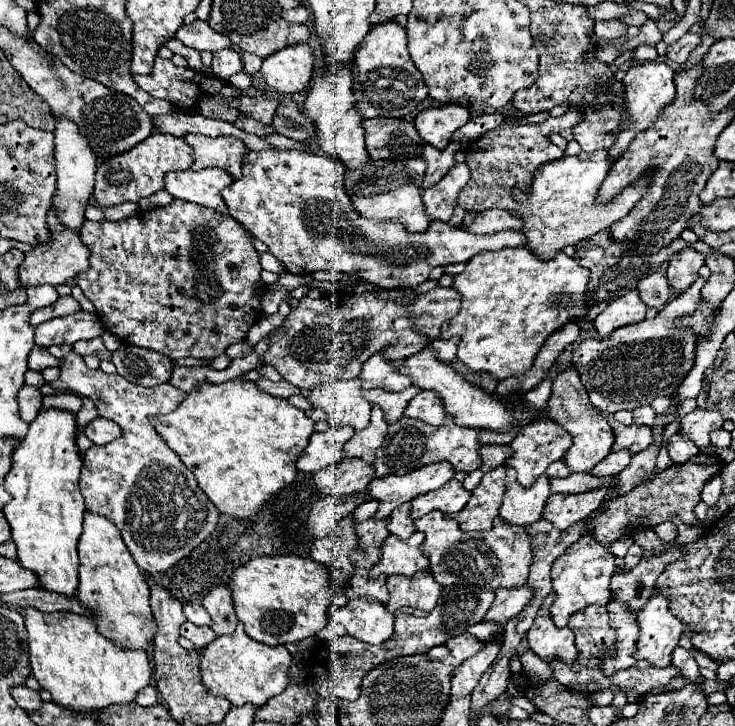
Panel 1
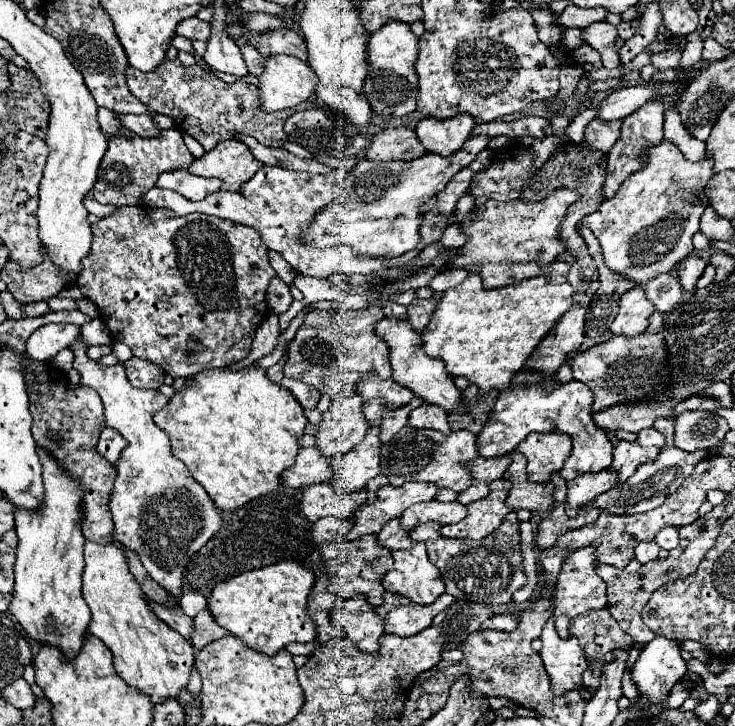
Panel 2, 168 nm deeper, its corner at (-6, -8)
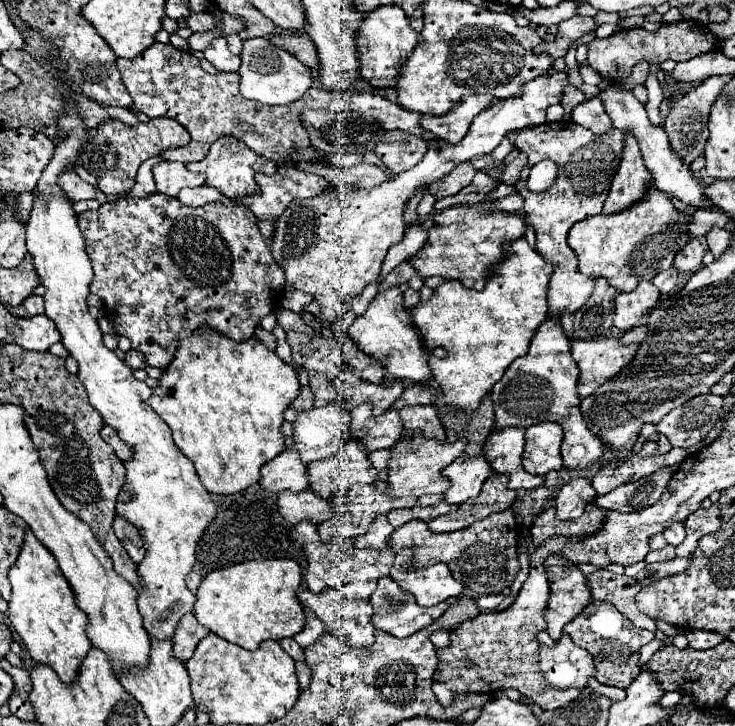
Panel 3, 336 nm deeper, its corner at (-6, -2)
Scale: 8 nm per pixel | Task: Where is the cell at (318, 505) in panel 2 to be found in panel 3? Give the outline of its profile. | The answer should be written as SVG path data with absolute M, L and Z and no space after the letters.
M311 490L293 494L293 492L279 492L277 494L277 512L289 522L311 522L311 524L321 524L323 520L331 518L331 502L317 498Z

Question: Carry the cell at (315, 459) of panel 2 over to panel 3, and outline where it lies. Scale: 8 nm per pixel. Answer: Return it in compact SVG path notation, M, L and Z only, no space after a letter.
M293 448L285 450L279 456L275 456L273 460L263 464L259 484L267 492L275 492L275 494L283 492L283 490L303 492L309 488L307 466L299 460L299 454Z

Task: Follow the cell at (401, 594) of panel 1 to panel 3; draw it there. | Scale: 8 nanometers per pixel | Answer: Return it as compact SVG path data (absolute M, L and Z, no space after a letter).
M391 576L379 578L379 586L369 600L375 610L371 624L397 638L407 638L409 634L431 626L447 610L445 602L433 608L419 606L413 594L401 590Z

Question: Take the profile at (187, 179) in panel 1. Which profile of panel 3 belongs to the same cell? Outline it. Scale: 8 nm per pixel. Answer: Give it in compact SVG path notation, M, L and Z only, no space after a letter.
M159 162L153 166L153 176L157 182L157 192L167 196L177 196L181 188L195 188L205 184L205 176L199 172L189 172L185 164L179 162Z

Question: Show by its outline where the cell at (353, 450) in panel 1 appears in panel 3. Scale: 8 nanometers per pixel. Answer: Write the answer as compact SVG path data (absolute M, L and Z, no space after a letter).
M349 440L339 454L321 462L311 462L307 466L307 476L309 490L323 500L331 500L337 490L347 490L355 482L375 482L377 470L371 468L363 444L359 440Z

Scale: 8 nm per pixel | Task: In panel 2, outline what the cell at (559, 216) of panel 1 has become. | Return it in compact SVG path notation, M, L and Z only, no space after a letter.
M571 188L551 190L547 198L537 202L527 202L523 198L511 202L487 200L475 208L471 220L461 222L463 232L467 234L467 244L449 266L465 268L469 272L475 272L477 268L485 288L497 288L501 284L545 274L541 268L553 264L559 254L567 252L567 244L559 238L559 226L567 216L569 206L577 200L579 194L571 194Z

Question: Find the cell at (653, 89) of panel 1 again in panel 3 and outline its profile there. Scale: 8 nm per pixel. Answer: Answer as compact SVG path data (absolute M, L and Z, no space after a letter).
M625 136L625 150L619 164L619 170L613 178L609 198L603 206L603 214L615 214L617 210L627 210L627 206L635 206L643 194L647 194L647 182L653 176L645 168L641 150L633 136Z

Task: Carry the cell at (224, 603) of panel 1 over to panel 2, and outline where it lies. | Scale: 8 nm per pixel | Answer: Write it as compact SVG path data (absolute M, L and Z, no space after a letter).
M205 608L203 612L199 612L199 616L195 616L195 634L191 638L191 644L195 648L203 648L205 644L213 642L213 640L219 640L219 638L225 638L229 636L227 630L223 630L217 620L211 616L211 610Z

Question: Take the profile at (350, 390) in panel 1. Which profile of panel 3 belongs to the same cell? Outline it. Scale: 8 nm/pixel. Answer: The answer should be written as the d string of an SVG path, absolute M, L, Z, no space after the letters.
M329 404L325 408L313 408L307 412L299 412L293 426L293 448L299 452L303 464L311 464L315 460L325 460L335 456L343 444L349 440L349 422L351 414L345 412L339 404Z

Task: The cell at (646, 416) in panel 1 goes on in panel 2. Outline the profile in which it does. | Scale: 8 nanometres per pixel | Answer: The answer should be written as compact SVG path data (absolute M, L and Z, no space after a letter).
M645 428L637 434L637 442L641 446L657 446L657 448L665 448L665 436L661 432L657 432L655 428Z

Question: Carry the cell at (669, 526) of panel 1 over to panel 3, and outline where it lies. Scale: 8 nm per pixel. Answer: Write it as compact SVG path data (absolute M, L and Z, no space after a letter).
M675 522L671 528L667 528L663 532L665 540L671 544L671 546L679 546L683 540L685 540L685 524L683 522Z

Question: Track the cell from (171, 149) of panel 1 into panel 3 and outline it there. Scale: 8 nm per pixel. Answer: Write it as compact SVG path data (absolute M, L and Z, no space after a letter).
M151 118L145 124L135 124L135 126L127 126L119 120L107 120L101 122L95 130L95 134L91 136L91 142L83 148L81 164L97 176L99 180L99 190L103 194L125 194L129 188L133 188L135 184L135 176L137 176L137 168L141 166L141 162L145 162L151 156L161 154L163 150L171 148L171 146L185 146L189 142L189 134L187 130L175 122L173 118Z

